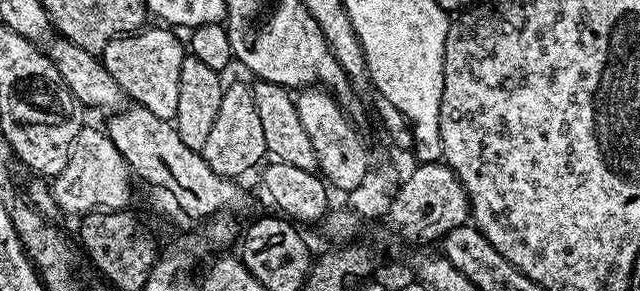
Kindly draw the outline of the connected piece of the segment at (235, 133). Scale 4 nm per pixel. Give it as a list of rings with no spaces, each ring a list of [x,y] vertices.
[[[248,82],[228,84],[225,87],[223,101],[219,101],[219,113],[215,116],[215,126],[200,153],[203,161],[207,161],[207,165],[219,173],[219,177],[234,181],[240,180],[240,175],[247,174],[261,158],[266,158],[263,125],[259,121],[253,89]]]

